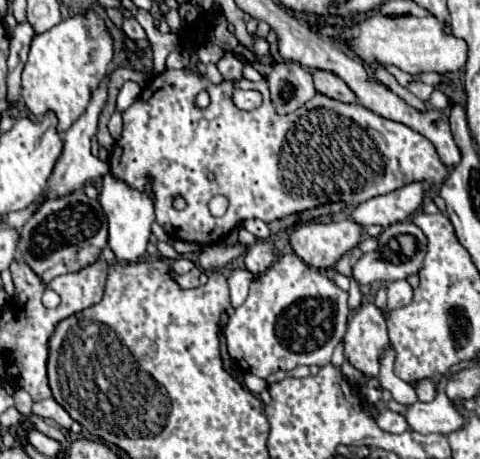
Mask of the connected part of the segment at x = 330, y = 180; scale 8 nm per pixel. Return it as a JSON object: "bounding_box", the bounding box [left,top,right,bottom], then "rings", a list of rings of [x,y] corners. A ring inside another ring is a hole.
{"bounding_box":[109,68,447,246],"rings":[[[187,68],[165,70],[141,90],[137,100],[123,112],[123,134],[115,142],[113,158],[109,154],[109,160],[115,176],[127,180],[133,188],[147,188],[153,194],[157,224],[169,234],[169,238],[201,246],[219,242],[247,218],[259,218],[269,224],[327,202],[345,202],[353,206],[373,196],[393,192],[413,180],[441,184],[447,178],[445,164],[441,164],[439,156],[435,156],[435,148],[431,148],[431,142],[425,136],[419,136],[419,132],[407,128],[405,124],[387,120],[361,104],[343,104],[317,92],[307,104],[303,104],[303,108],[297,108],[295,114],[277,116],[269,100],[265,76],[259,82],[241,78],[237,82],[223,80],[221,84],[211,84],[207,76]],[[233,86],[259,90],[263,94],[263,104],[255,112],[239,112],[239,108],[231,104]],[[203,88],[207,88],[211,98],[207,108],[193,104],[193,92]],[[207,172],[213,172],[215,180],[207,180]],[[147,176],[153,176],[151,184],[147,184]],[[175,192],[187,200],[183,210],[175,210],[171,206]],[[217,194],[223,194],[229,200],[227,212],[221,218],[215,218],[207,208],[209,200]]]}

